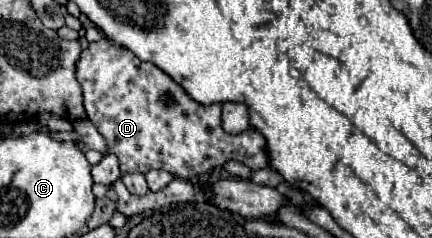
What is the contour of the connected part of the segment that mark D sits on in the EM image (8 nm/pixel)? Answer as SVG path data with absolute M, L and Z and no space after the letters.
M102 38L82 50L76 78L82 86L88 120L104 136L108 152L120 160L122 174L160 168L172 176L190 180L226 160L244 162L258 170L268 166L264 138L248 128L242 134L226 134L220 126L220 104L202 106L188 98L168 74L150 62L142 62L128 48Z

